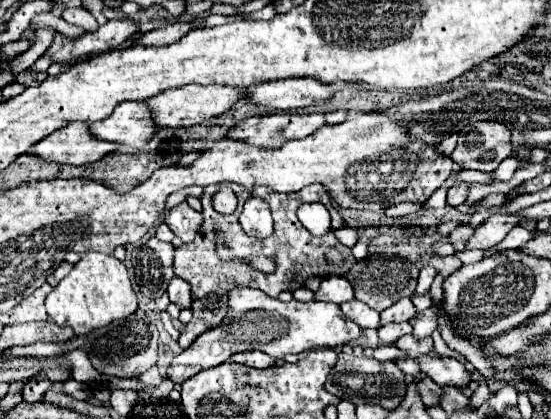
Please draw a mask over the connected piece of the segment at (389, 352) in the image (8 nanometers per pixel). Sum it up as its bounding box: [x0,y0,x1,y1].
[373,345,407,361]

